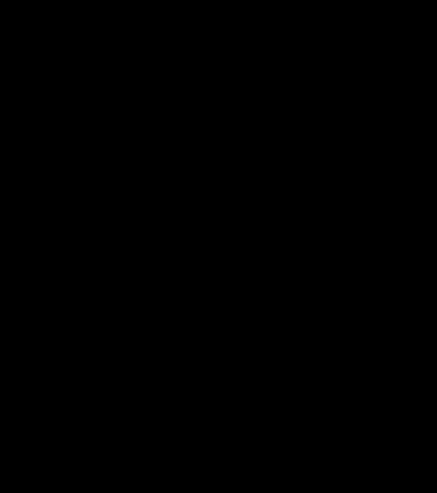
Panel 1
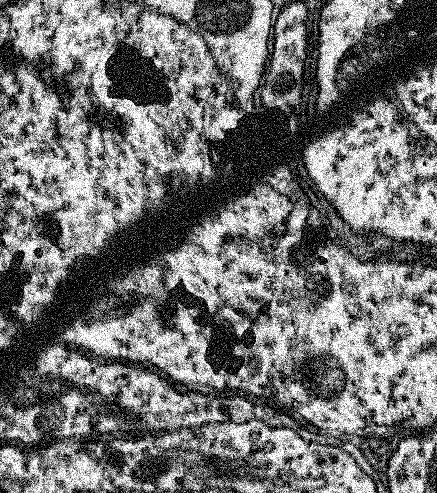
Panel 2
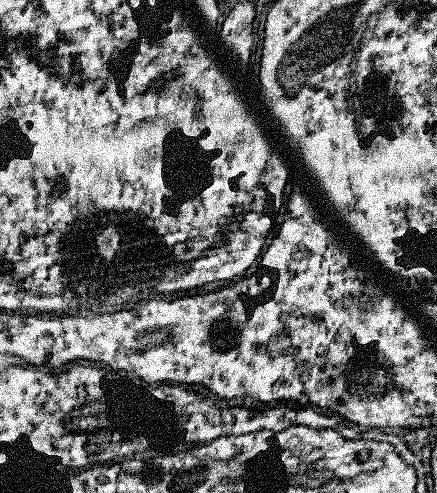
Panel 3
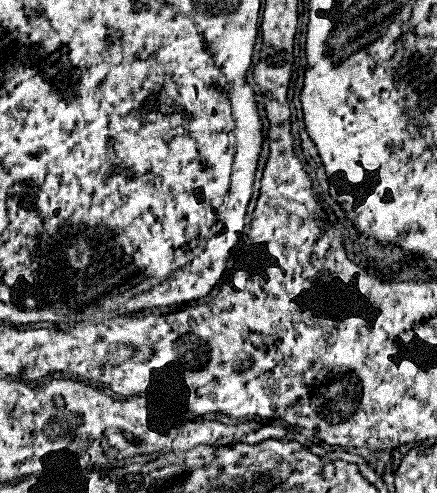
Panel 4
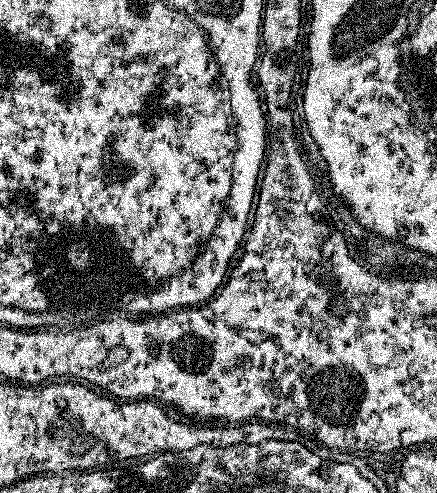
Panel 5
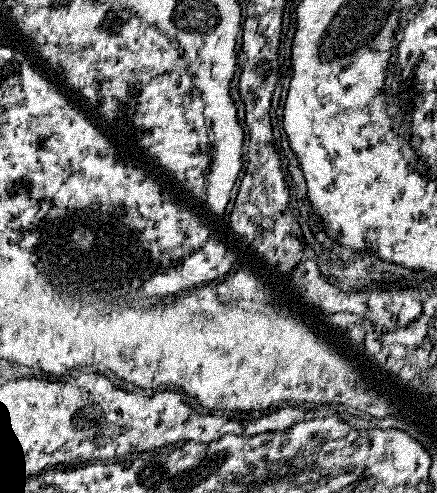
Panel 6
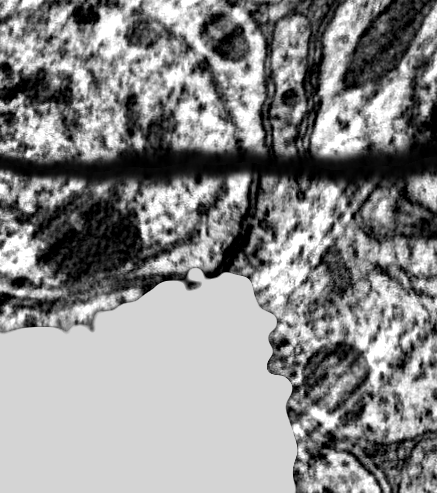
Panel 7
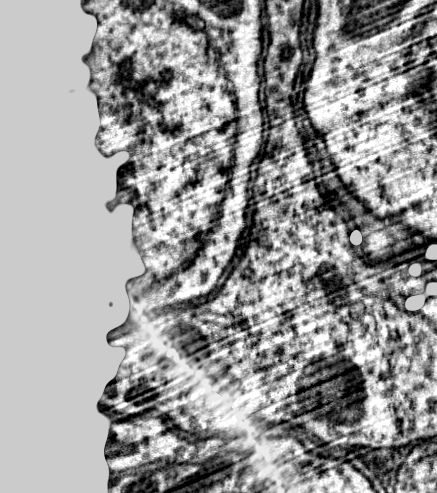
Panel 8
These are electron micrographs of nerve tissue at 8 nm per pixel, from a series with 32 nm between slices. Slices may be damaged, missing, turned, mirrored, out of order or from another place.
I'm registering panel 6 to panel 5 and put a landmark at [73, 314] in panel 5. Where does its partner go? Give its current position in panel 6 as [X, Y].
[76, 303]

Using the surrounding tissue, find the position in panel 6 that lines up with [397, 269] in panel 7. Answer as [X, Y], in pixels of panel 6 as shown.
[369, 320]

